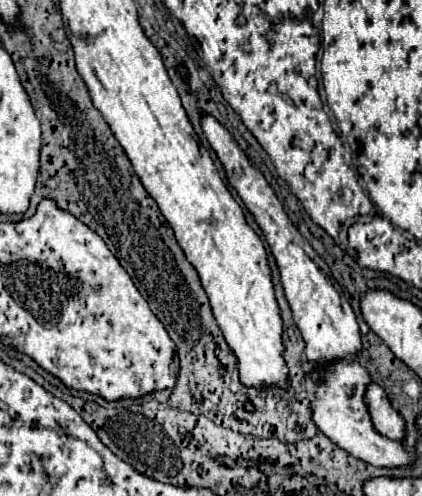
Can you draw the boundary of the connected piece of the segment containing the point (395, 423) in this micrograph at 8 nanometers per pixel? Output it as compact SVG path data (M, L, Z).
M375 382L367 384L365 404L367 404L367 410L371 414L371 422L373 422L375 432L379 432L379 434L383 434L385 438L391 438L391 440L403 438L403 434L405 434L403 418L391 406L387 394L383 392L383 388L379 384L375 384Z

